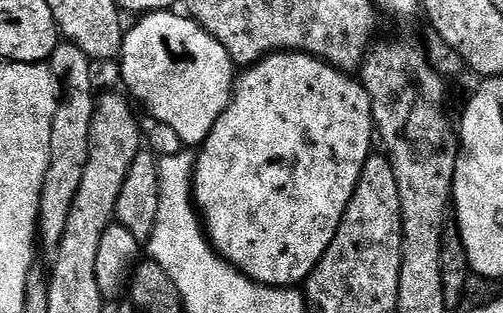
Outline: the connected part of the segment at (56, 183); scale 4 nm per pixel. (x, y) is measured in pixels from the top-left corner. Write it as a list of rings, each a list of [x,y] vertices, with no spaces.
[[[59,42],[58,48],[50,54],[48,66],[60,84],[60,98],[56,113],[52,117],[50,160],[38,202],[36,239],[41,250],[43,247],[47,253],[53,253],[58,250],[76,189],[80,187],[80,180],[84,177],[84,165],[90,152],[90,129],[96,90],[94,91],[94,79],[90,76],[92,61],[86,56],[84,49],[80,49],[76,44]]]

